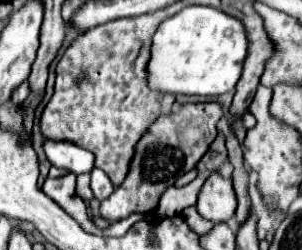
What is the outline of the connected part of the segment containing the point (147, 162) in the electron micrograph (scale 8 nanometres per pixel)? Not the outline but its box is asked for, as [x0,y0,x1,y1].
[101,103,223,221]

